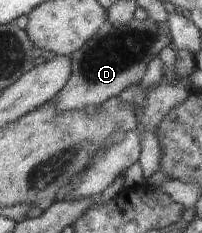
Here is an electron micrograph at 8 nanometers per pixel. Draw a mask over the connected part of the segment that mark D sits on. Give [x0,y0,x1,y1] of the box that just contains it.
[55,19,171,112]

